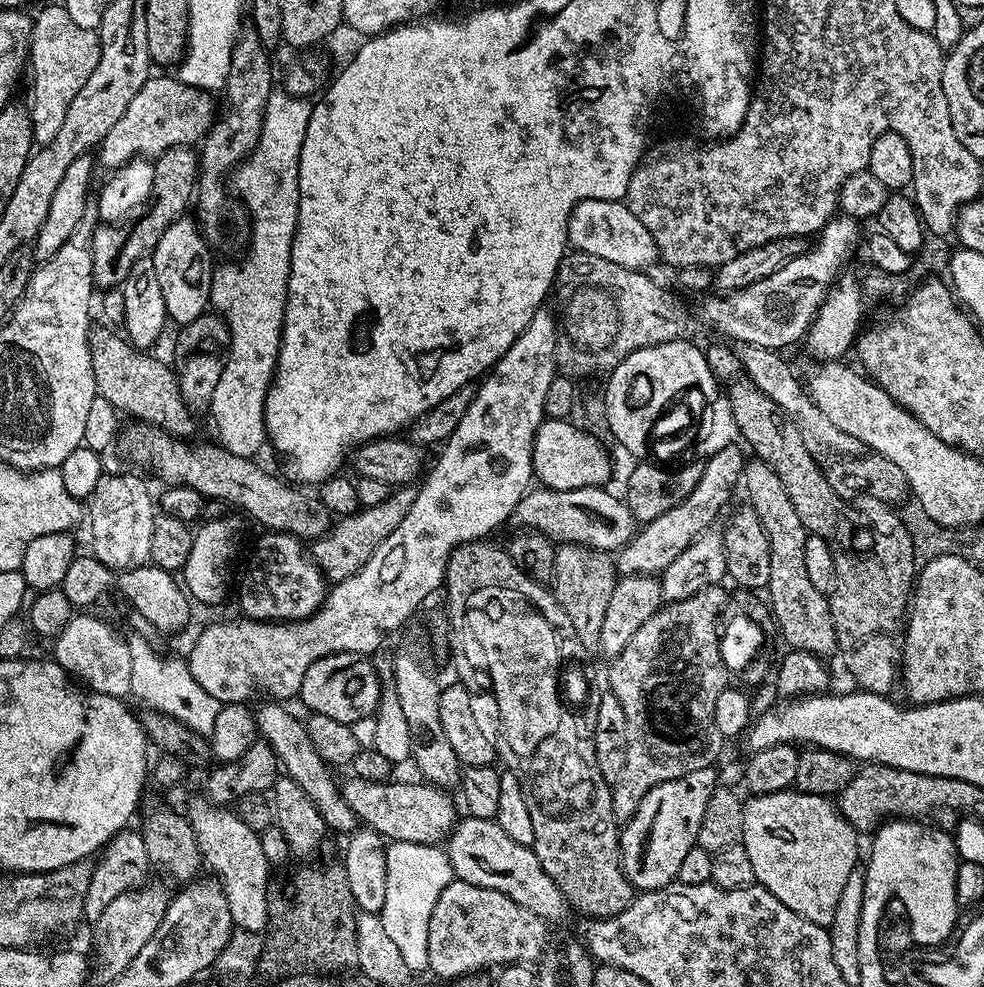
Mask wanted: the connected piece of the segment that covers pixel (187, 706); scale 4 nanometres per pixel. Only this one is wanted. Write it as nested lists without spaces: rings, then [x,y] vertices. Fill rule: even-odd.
[[[136,633],[127,637],[126,644],[131,663],[129,695],[146,704],[147,709],[172,717],[200,735],[210,736],[222,702],[219,697],[206,693],[203,681],[191,669],[191,665],[181,657],[160,656],[162,654],[157,649]]]

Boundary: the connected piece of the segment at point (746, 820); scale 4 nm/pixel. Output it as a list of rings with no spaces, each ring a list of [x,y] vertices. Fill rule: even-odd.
[[[795,790],[753,795],[744,805],[742,818],[742,843],[750,854],[754,866],[754,881],[759,887],[770,890],[782,906],[788,906],[802,918],[827,928],[838,910],[838,898],[846,887],[846,878],[857,871],[856,859],[861,859],[862,848],[856,845],[858,833],[841,814],[839,807],[827,796],[815,796]]]

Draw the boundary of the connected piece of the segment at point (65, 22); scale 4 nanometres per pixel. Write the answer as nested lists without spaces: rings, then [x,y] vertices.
[[[56,2],[40,13],[35,13],[32,22],[32,39],[30,41],[30,72],[32,68],[32,100],[30,111],[32,113],[32,134],[37,145],[49,144],[62,130],[62,122],[66,118],[66,110],[70,110],[70,102],[74,102],[74,94],[86,86],[86,78],[94,74],[94,66],[100,61],[100,38],[91,28],[77,26],[66,14],[63,3]]]

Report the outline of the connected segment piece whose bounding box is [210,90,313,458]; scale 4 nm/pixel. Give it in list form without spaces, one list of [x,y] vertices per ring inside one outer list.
[[[283,90],[273,91],[272,95],[268,97],[268,101],[266,102],[264,121],[262,122],[262,134],[258,138],[256,149],[254,149],[246,159],[240,161],[240,163],[236,165],[230,176],[230,184],[234,189],[235,195],[238,197],[240,203],[248,209],[250,223],[252,225],[252,235],[250,237],[250,243],[247,245],[246,251],[243,253],[243,255],[245,254],[244,261],[242,261],[241,264],[226,265],[221,272],[219,269],[212,278],[212,295],[210,297],[210,304],[211,307],[223,317],[225,324],[228,325],[230,343],[228,346],[228,359],[225,360],[224,369],[218,378],[218,386],[214,386],[210,413],[212,412],[213,418],[216,419],[216,432],[220,435],[218,440],[222,447],[230,454],[238,454],[239,456],[246,456],[249,458],[255,457],[257,455],[255,452],[258,451],[263,444],[266,444],[266,433],[264,431],[264,403],[268,397],[268,388],[272,385],[272,374],[276,370],[276,359],[280,353],[280,335],[284,329],[284,311],[286,310],[288,279],[290,278],[290,254],[292,253],[292,239],[296,233],[298,206],[300,205],[300,191],[298,190],[298,162],[300,161],[302,142],[306,142],[306,126],[310,126],[312,106],[313,101],[311,99],[303,96],[291,96],[289,92]]]

